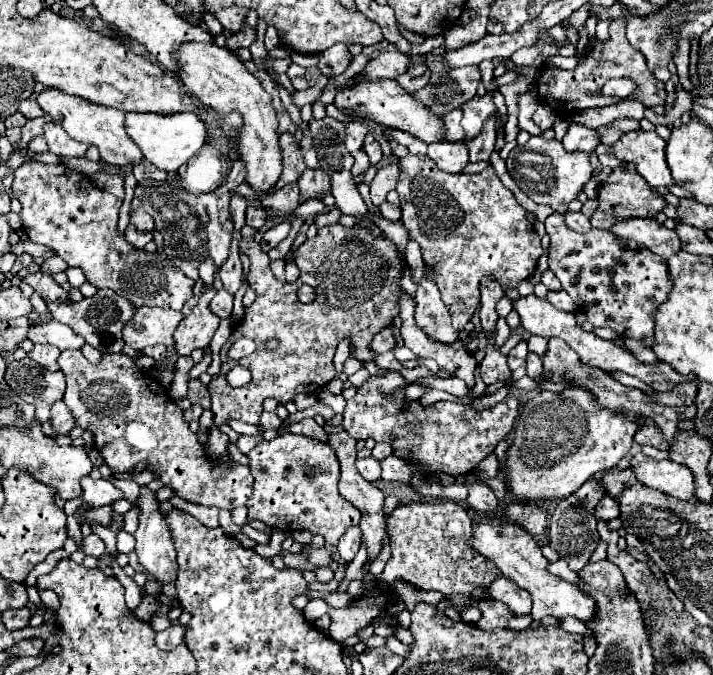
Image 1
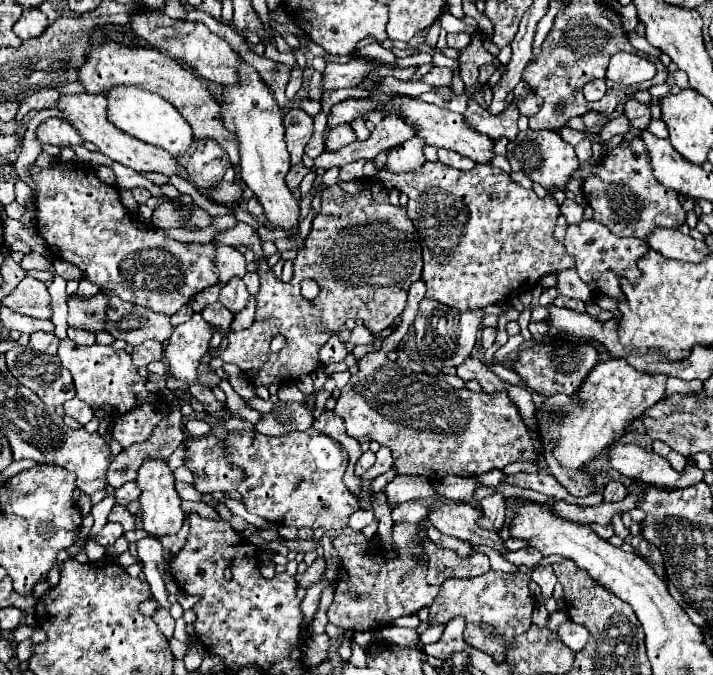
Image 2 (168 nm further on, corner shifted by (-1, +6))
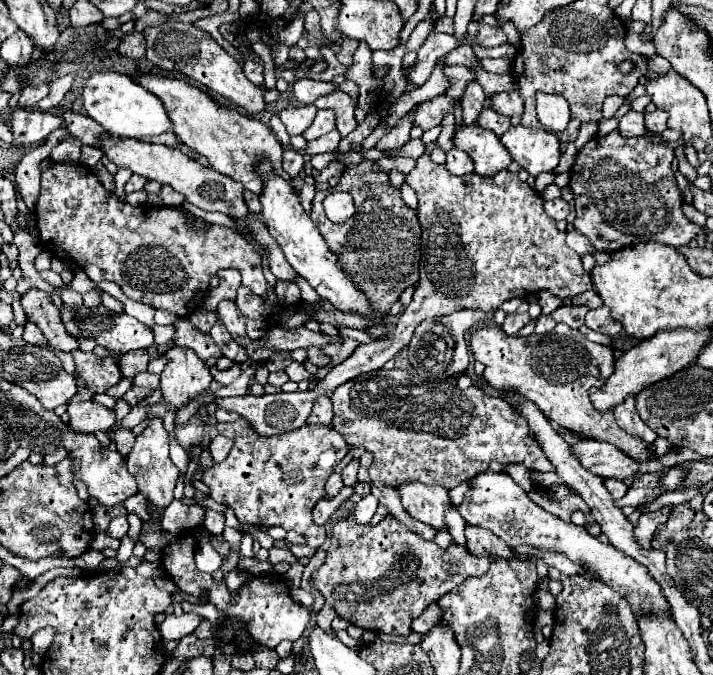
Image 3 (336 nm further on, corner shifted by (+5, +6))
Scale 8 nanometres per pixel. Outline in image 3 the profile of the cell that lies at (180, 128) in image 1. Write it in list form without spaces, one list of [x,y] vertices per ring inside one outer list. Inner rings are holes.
[[[98,72],[88,78],[84,84],[84,106],[88,110],[88,116],[94,118],[104,130],[108,130],[112,136],[122,138],[146,138],[146,136],[160,136],[172,128],[172,122],[168,118],[168,112],[160,98],[156,98],[152,92],[136,84],[130,76],[120,72]]]

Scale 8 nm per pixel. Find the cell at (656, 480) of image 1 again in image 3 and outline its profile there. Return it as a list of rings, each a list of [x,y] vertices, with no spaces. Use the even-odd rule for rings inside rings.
[[[578,440],[572,448],[576,458],[580,458],[580,462],[584,462],[594,474],[600,474],[600,478],[628,480],[640,474],[640,464],[614,444]]]

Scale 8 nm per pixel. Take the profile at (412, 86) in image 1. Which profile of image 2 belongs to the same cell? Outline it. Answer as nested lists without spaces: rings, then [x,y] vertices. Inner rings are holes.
[[[434,66],[424,78],[422,78],[422,82],[426,82],[426,84],[430,84],[430,86],[438,86],[438,88],[450,88],[452,86],[452,76],[454,76],[454,72],[450,70],[450,68],[438,68],[438,66]]]

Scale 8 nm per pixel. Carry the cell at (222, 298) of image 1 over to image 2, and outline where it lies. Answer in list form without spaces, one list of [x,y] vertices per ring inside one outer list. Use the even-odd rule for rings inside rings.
[[[214,302],[214,304],[210,304],[208,308],[202,310],[202,318],[204,318],[208,324],[226,330],[226,328],[232,324],[234,314],[230,314],[230,310],[226,310],[224,306],[220,306],[220,302]]]

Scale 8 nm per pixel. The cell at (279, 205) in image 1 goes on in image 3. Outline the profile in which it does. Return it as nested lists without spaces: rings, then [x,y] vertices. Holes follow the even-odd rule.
[[[284,150],[284,156],[282,156],[282,170],[290,176],[290,178],[296,178],[300,174],[304,166],[304,156],[296,150]]]

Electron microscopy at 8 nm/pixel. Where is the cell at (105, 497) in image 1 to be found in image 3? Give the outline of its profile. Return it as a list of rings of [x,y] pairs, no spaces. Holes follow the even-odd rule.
[[[140,492],[132,494],[130,498],[126,498],[126,500],[124,500],[124,506],[126,506],[128,512],[138,514],[140,520],[148,520],[148,518],[150,518],[150,514],[148,514],[148,502],[146,502],[146,498],[144,498]]]

